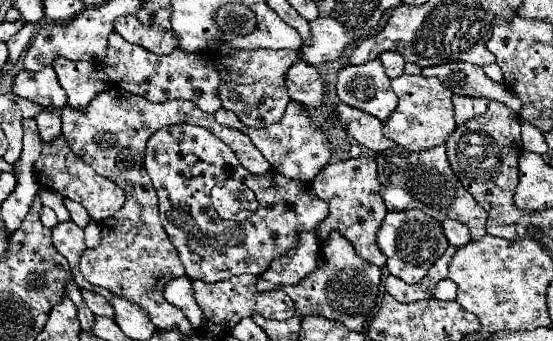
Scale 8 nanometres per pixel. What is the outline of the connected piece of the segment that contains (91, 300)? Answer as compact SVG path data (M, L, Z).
M81 289L81 295L87 303L87 307L93 311L93 315L103 315L103 317L113 317L113 309L109 307L109 303L105 303L105 299L93 291L85 291Z

